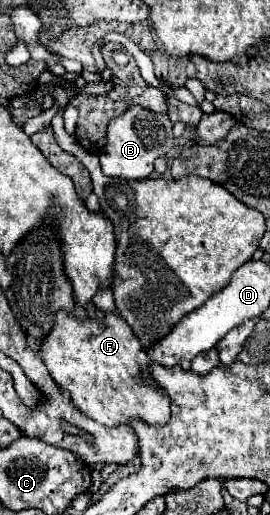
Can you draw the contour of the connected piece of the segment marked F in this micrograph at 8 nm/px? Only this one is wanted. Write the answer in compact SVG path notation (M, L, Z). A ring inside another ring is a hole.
M58 313L58 321L50 331L50 337L42 341L38 357L48 367L50 375L58 383L62 391L66 391L72 403L90 419L106 425L106 427L120 427L132 425L134 419L146 425L166 425L170 421L170 397L150 377L150 357L142 349L138 337L132 333L130 325L122 317L114 317L114 313L98 313L96 319L78 321L74 315Z

